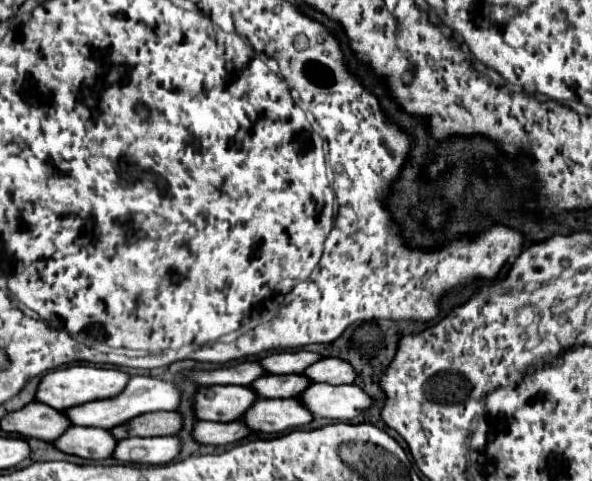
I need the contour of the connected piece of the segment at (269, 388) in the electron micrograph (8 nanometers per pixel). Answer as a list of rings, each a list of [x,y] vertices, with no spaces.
[[[265,374],[253,382],[253,392],[259,398],[295,398],[299,396],[311,382],[301,374],[289,374],[289,376],[271,376]]]

